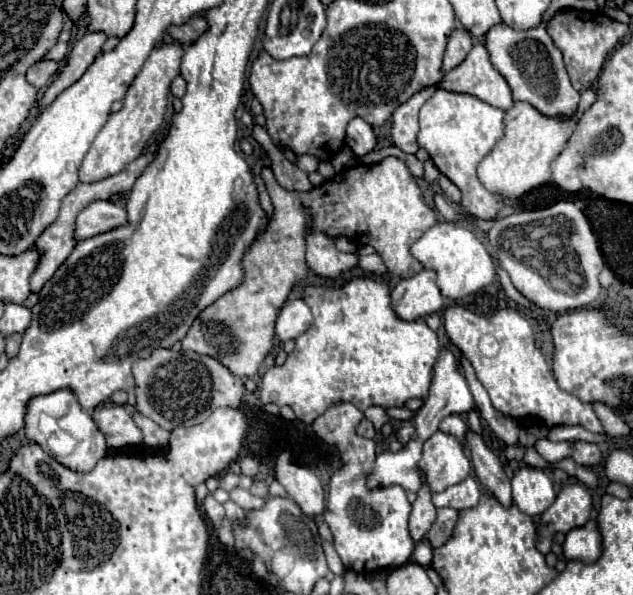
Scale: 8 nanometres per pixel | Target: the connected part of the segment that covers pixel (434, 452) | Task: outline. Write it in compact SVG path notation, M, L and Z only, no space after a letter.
M438 430L424 442L418 470L422 482L426 482L432 492L444 492L448 486L466 480L472 466L464 460L464 448L458 438Z

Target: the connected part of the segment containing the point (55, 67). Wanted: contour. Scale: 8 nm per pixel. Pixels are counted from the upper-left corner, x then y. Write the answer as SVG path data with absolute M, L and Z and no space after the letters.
M40 60L40 62L36 62L36 66L32 66L28 70L28 82L32 82L32 86L44 90L58 72L60 72L60 62Z

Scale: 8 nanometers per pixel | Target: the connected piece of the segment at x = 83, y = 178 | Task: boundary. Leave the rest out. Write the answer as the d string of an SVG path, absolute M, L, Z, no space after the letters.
M162 42L150 52L150 58L146 60L146 64L126 92L124 108L116 114L110 114L106 126L100 130L88 154L84 156L84 162L80 166L80 182L98 182L108 176L114 176L142 154L152 134L158 132L164 122L170 84L180 74L182 56L184 46L180 42Z

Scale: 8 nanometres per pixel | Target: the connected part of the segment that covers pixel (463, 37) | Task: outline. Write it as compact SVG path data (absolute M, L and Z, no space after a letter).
M454 28L452 34L450 34L450 38L448 38L442 70L448 72L448 70L456 68L468 56L468 52L472 50L472 46L474 46L474 42L470 38L470 32L464 30L464 28Z

